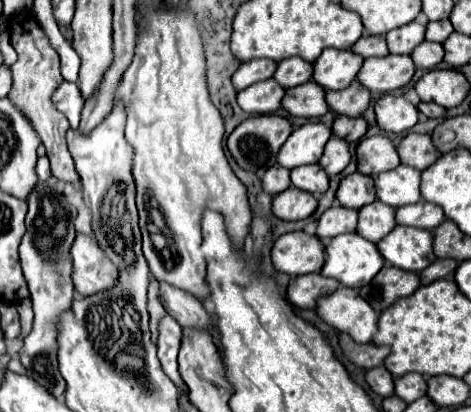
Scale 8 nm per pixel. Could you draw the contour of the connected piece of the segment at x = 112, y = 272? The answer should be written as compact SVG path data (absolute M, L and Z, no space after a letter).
M77 234L71 246L73 260L73 284L81 296L91 296L105 288L111 288L117 278L117 268L101 252L95 238L89 234Z

